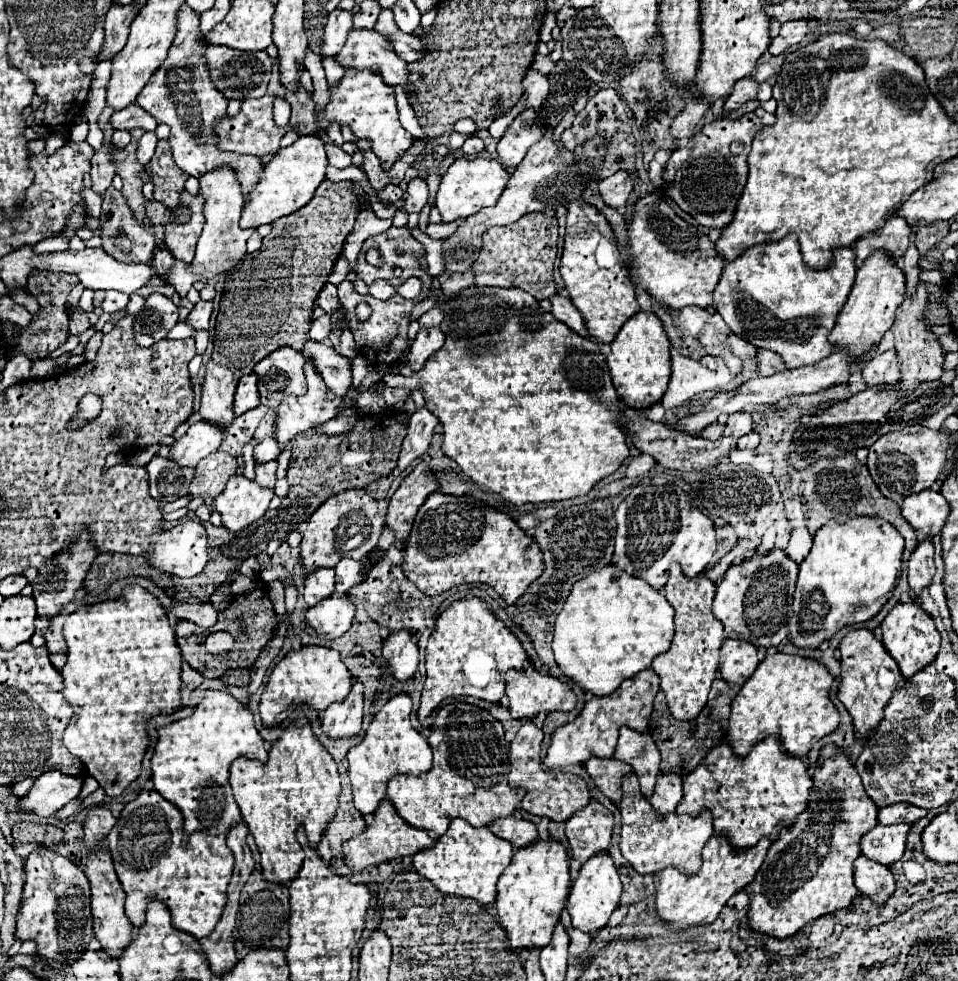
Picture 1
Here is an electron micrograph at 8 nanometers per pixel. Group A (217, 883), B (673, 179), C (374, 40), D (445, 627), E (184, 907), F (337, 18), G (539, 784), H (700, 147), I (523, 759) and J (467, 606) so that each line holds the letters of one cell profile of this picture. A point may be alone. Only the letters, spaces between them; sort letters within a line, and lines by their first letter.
A E
B H
C
D J
F
G I

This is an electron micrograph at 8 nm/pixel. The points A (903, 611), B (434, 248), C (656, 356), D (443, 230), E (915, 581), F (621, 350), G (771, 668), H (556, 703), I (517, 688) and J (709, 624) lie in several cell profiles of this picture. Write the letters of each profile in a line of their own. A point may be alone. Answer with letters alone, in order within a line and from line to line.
A
B
C F
D
E
G
H I
J

